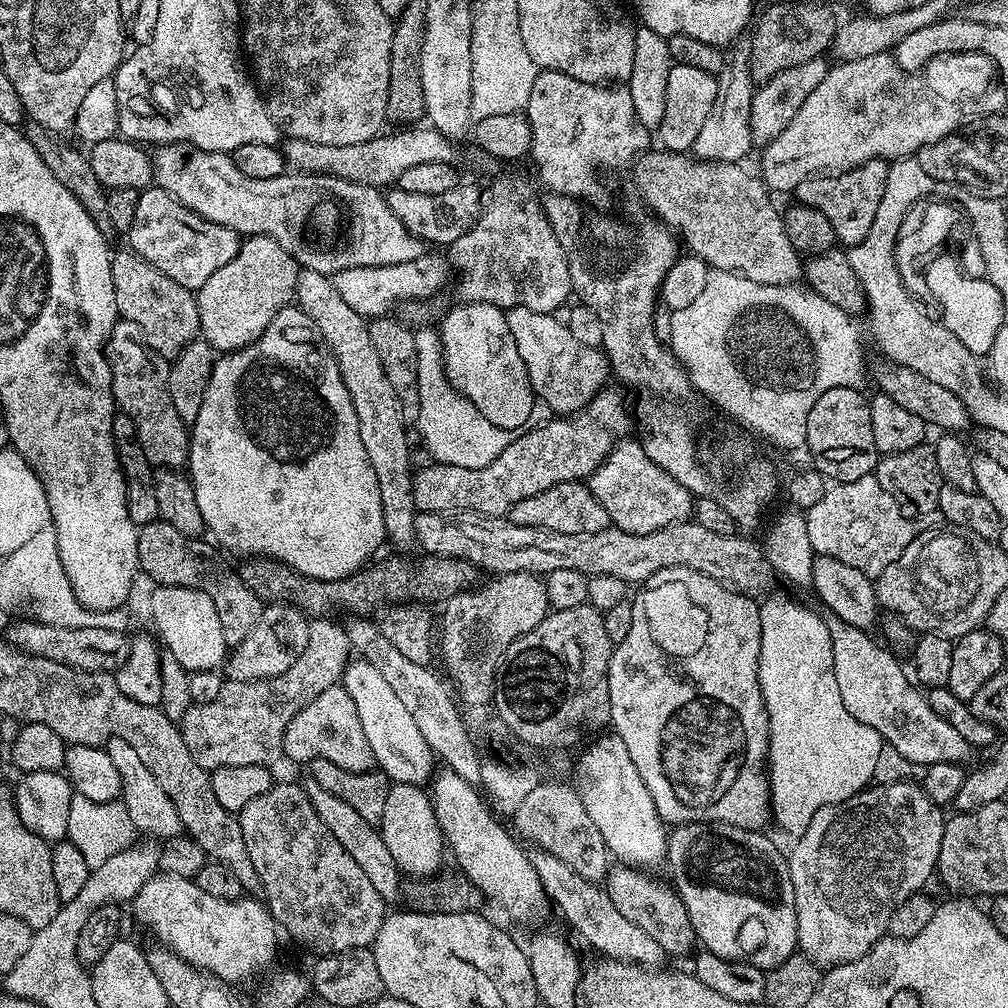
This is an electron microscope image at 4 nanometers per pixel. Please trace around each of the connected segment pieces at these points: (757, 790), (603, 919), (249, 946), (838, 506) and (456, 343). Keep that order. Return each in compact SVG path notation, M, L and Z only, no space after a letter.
M689 568L658 570L658 574L643 581L641 588L644 589L637 596L635 593L632 600L634 622L630 626L630 634L626 634L626 638L622 638L622 642L613 647L608 667L611 727L626 742L630 757L633 758L642 780L646 782L664 824L733 824L739 828L763 829L763 824L769 823L772 815L772 789L768 787L768 715L758 682L758 658L762 638L760 604L753 597L726 588L714 578Z
M532 850L528 852L534 870L538 870L538 878L544 887L549 901L560 910L565 920L576 930L577 934L593 948L601 957L610 960L625 960L627 964L639 964L641 968L659 969L666 954L642 926L634 926L627 918L622 918L618 910L610 902L607 891L600 884L592 884L586 878L574 874L562 858L554 858L554 854Z
M157 871L155 876L151 876L145 882L142 890L138 890L136 897L130 901L130 908L136 915L137 922L145 924L160 939L157 941L163 947L169 948L174 954L178 954L183 960L193 964L195 968L201 968L203 972L208 972L218 977L219 980L236 986L239 985L239 980L254 975L259 968L266 967L276 956L278 925L267 907L259 899L257 900L256 898L230 900L214 898L213 895L200 890L195 879L187 880L178 878L178 874Z
M875 475L863 476L854 482L833 483L828 492L822 494L821 500L807 509L806 515L810 546L817 555L829 555L830 558L836 558L838 562L846 562L847 565L862 570L871 578L880 576L882 570L886 570L890 562L897 560L902 550L906 550L906 546L910 546L913 538L926 527L923 519L913 519L900 509L898 502L894 502L894 498L890 498L890 494L886 494L886 490L878 486Z
M460 302L457 305L438 324L446 378L483 416L490 418L494 426L515 433L529 423L534 393L522 354L518 354L518 346L514 346L514 334L510 334L505 309L493 304Z

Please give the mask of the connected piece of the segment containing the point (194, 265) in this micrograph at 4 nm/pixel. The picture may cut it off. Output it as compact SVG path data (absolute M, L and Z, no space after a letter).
M149 186L140 192L138 211L126 236L132 243L129 244L131 251L146 258L146 262L158 266L158 270L162 270L166 278L174 278L178 286L193 290L199 290L210 274L222 270L222 266L226 266L226 262L238 254L242 243L239 232L203 220L198 213L182 206L182 202L159 186Z

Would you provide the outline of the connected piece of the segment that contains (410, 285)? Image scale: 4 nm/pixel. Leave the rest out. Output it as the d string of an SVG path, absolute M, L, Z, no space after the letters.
M430 252L410 262L399 263L398 266L354 266L353 269L339 271L331 277L331 282L338 294L345 299L345 303L349 304L350 309L362 317L375 318L385 315L392 309L390 307L400 300L424 300L438 293L448 280L448 268L450 272L450 266L445 257L443 259Z

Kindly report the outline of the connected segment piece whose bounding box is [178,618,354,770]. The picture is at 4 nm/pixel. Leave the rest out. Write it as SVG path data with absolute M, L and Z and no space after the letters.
M316 618L309 623L309 641L306 648L299 654L294 666L278 678L269 680L251 680L238 682L228 680L224 682L214 702L205 705L193 704L184 719L179 721L178 727L182 738L186 742L186 750L190 750L190 758L198 762L198 766L213 770L228 766L254 766L255 764L271 765L271 760L283 753L283 735L290 724L290 718L302 710L302 706L310 706L322 690L330 690L330 686L341 683L344 679L344 668L348 664L354 649L348 641L343 623L335 624L332 618Z

